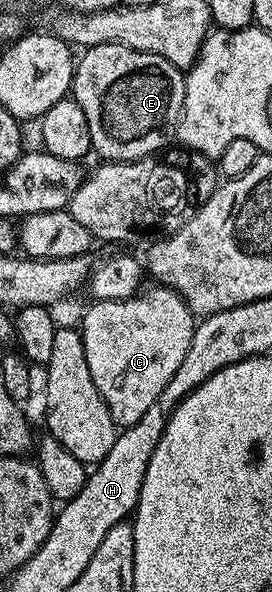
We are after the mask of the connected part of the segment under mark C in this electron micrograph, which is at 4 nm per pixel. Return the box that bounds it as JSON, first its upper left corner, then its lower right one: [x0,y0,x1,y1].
[79,287,195,429]

